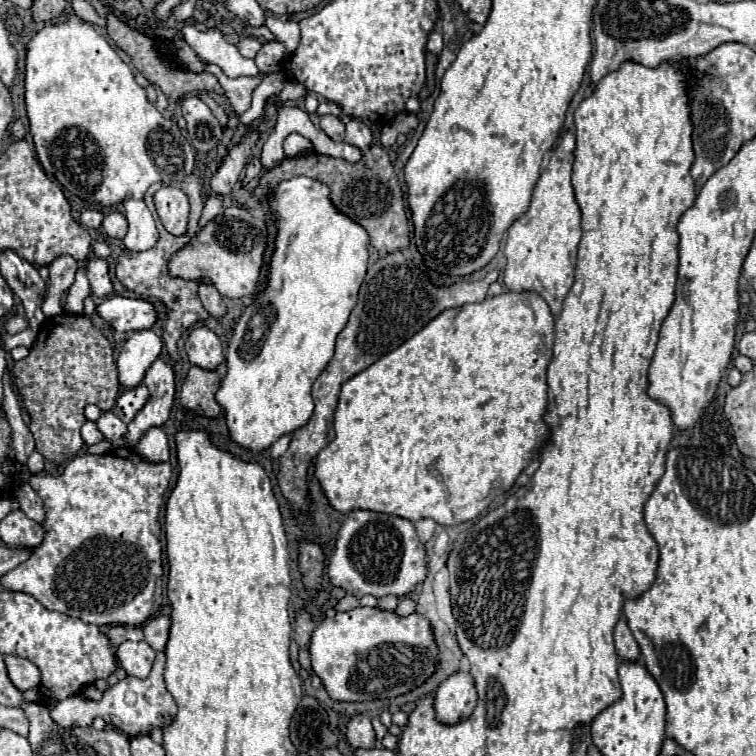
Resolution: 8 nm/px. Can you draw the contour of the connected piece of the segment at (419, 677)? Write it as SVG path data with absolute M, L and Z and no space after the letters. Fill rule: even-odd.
M359 606L349 612L339 612L333 618L325 618L319 624L311 634L309 656L311 656L311 670L323 680L323 686L333 700L341 702L375 700L375 698L395 698L423 684L435 670L437 644L433 642L429 622L415 612L409 614L407 618L399 618L393 612Z

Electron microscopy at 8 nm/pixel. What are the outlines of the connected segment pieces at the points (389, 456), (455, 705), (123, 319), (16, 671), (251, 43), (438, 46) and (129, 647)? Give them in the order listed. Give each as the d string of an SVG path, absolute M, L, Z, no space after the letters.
M505 292L493 298L485 298L479 304L465 304L461 308L451 308L441 312L433 322L429 322L421 332L409 338L405 344L395 348L393 352L379 358L375 364L355 374L341 386L339 404L335 410L335 438L317 454L315 458L315 478L329 504L341 512L349 514L351 510L373 510L381 514L401 516L411 522L421 518L433 518L437 524L453 526L479 516L487 506L501 494L505 494L517 480L517 476L525 470L531 456L539 452L543 446L549 428L543 424L543 412L547 406L547 382L545 370L551 360L553 348L553 316L545 300L535 292Z
M455 672L439 684L435 694L437 720L443 724L457 724L471 716L477 704L477 690L469 672Z
M109 296L97 306L99 316L109 322L119 332L133 332L143 328L153 328L157 322L157 310L149 300Z
M5 656L5 666L7 666L9 680L17 690L25 692L39 684L39 670L29 660L17 658L17 656Z
M245 36L245 38L241 38L235 46L237 46L237 50L239 50L245 58L255 58L257 50L261 48L261 42L259 42L257 38L253 38L253 36Z
M437 22L437 28L435 28L435 30L431 32L431 36L429 36L427 50L429 50L431 54L435 54L435 56L439 56L441 50L443 50L443 38L441 38L441 30L439 30L439 22Z
M123 642L117 646L117 658L129 676L145 680L151 672L155 650L147 642Z

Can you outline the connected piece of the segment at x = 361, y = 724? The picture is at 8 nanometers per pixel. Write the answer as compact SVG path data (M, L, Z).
M357 714L355 718L351 718L345 736L353 748L375 748L375 732L369 716L365 714Z

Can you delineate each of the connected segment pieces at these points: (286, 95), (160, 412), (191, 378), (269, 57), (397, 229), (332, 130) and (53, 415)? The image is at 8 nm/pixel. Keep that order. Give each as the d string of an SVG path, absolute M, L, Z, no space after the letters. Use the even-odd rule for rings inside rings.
M289 80L279 94L271 96L271 98L265 102L265 106L275 106L275 104L281 104L281 102L287 102L287 100L297 100L297 98L301 98L303 94L307 94L305 86L299 84L299 82L295 82L295 80Z
M157 358L151 364L151 368L147 370L143 384L149 388L149 402L129 422L129 432L125 436L129 446L135 446L139 436L147 428L161 426L169 418L169 412L173 406L173 396L175 396L175 374L173 374L171 364Z
M191 366L187 380L181 388L181 404L193 412L203 412L205 416L219 416L221 406L215 400L215 392L221 386L221 376L217 370L203 370Z
M273 38L263 44L263 48L259 50L259 54L255 58L255 63L264 73L278 72L283 66L285 58L287 58L285 46L281 46L281 40Z
M372 145L357 164L349 164L347 160L329 158L329 156L321 156L321 154L285 158L279 166L275 166L273 170L267 170L263 174L263 178L259 180L259 186L253 190L253 194L257 194L257 198L265 198L269 194L269 186L275 186L281 180L287 180L287 178L293 178L299 174L317 178L317 180L329 184L331 200L337 206L337 210L347 214L349 218L353 218L357 224L361 224L369 232L371 244L381 254L405 250L409 246L411 230L409 230L409 220L407 220L407 212L405 212L401 182L382 146Z
M329 114L321 116L319 118L319 126L335 142L341 142L343 136L345 136L345 126L343 126L343 122L337 116L329 116Z
M59 314L47 326L43 324L29 356L15 362L13 374L25 410L31 416L29 430L35 436L37 452L55 466L77 456L85 446L79 432L87 420L83 414L85 406L97 404L111 410L119 394L113 348L85 314Z

